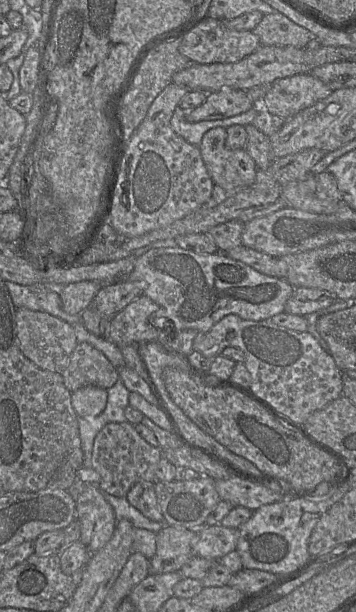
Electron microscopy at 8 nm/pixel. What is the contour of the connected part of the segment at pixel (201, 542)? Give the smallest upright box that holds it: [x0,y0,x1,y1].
[193,524,238,560]

